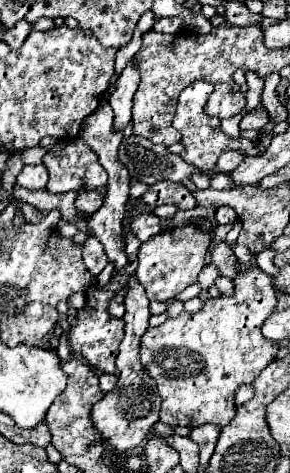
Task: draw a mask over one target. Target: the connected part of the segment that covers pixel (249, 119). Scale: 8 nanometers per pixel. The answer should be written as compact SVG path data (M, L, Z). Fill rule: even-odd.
M258 109L258 113L248 113L248 115L244 115L242 117L242 123L240 123L240 127L242 129L260 129L262 125L266 125L268 123L268 115L264 113L264 109Z

